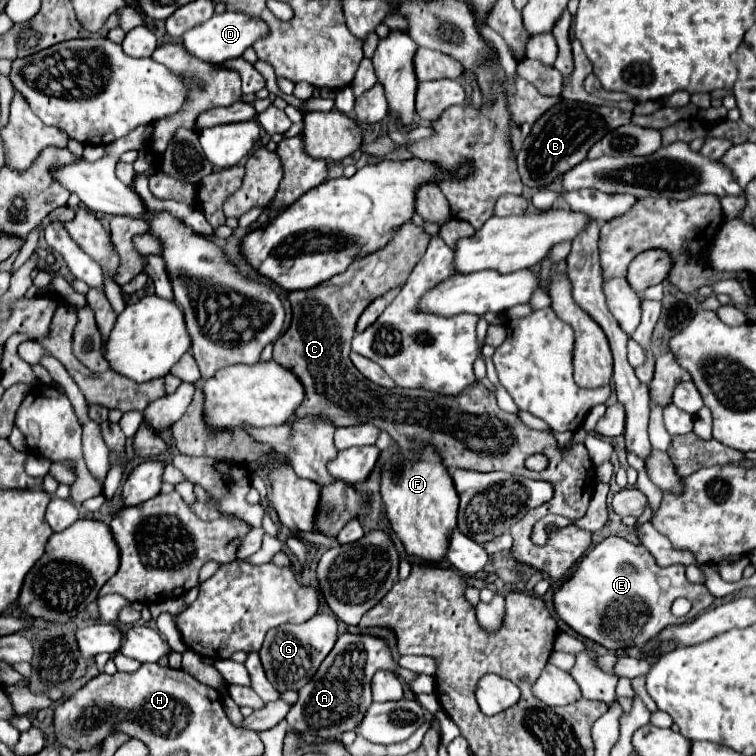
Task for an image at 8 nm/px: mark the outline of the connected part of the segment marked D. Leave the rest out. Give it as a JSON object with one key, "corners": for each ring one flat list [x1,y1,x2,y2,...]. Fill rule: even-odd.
{"corners":[[223,12,223,14,211,16,207,22,199,24,199,26,187,30,183,34,183,44,193,56,207,60,207,62,221,64,225,60,243,56,243,52,247,48,251,48,259,38,265,38,267,34,269,34,267,24,263,20,249,16,249,14,241,14,241,12]]}

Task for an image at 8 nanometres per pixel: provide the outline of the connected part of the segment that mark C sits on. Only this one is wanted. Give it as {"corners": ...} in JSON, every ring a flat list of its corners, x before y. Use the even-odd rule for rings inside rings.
{"corners":[[407,222,407,226,401,226,399,230,395,230,391,242,387,242,387,246,383,246,383,250,377,250,375,254,365,256,365,258,357,258,355,262,351,262,351,268,347,268,343,274,335,274,335,278,329,278,329,282,321,282,315,288,289,292,287,298,291,302,293,320,291,320,289,330,283,336,277,338,275,348,273,348,273,360,279,362,281,366,289,368,291,372,295,372,297,378,305,386,307,396,305,396,303,404,297,408,297,414,295,414,297,418,327,414,333,420,335,426,373,424,381,430,387,430,399,446,415,446,415,442,419,442,423,446,427,446,427,444,435,446,437,452,443,458,443,464,449,470,457,470,457,468,477,470,477,472,503,470,503,472,515,474,515,476,529,476,529,478,553,482,555,496,547,504,529,510,515,526,511,526,509,534,513,536,513,548,511,548,511,558,513,560,517,560,521,564,527,564,535,570,545,570,555,584,561,584,567,570,591,546,591,533,587,531,579,532,581,534,579,540,559,540,559,542,549,540,549,546,547,544,545,546,535,546,529,538,529,532,531,532,531,526,537,522,537,518,543,518,545,514,561,514,561,516,567,516,567,518,581,518,585,514,585,510,589,506,589,500,591,500,591,494,593,494,593,488,595,488,595,470,593,470,593,462,589,458,587,448,583,444,573,444,571,448,561,448,551,432,537,432,537,430,525,426,519,416,501,410,497,406,497,400,495,400,493,392,487,390,481,382,473,382,471,386,467,386,467,390,463,390,455,396,435,394,431,390,407,390,407,388,391,388,389,390,389,388,381,388,381,386,373,384,371,380,367,380,353,366,353,362,349,360,351,338,355,336,355,324,357,324,361,312,373,300,381,298,383,294,387,294,393,288,401,288,407,282,411,270,423,258,429,240,431,240,431,236,425,232,423,226,415,226,413,222],[531,454,545,454,547,460,549,460,549,466,543,472,529,470,525,466,525,458,529,458]]}

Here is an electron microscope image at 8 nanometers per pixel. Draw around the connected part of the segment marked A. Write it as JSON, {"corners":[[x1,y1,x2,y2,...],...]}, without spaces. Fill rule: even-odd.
{"corners":[[341,634,315,672,315,678,299,690,299,700,287,714,289,728,319,738,339,738,343,732,355,730,363,720,367,706,373,702,371,678,377,670,395,670,395,660,387,642,365,634]]}

